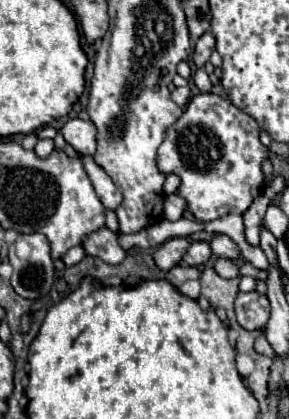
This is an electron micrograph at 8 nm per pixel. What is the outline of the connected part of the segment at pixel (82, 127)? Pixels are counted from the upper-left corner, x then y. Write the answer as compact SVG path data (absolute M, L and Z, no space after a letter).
M72 118L64 124L64 128L60 132L64 134L66 142L74 146L76 152L80 152L84 156L94 156L94 152L96 152L96 126L90 120Z

